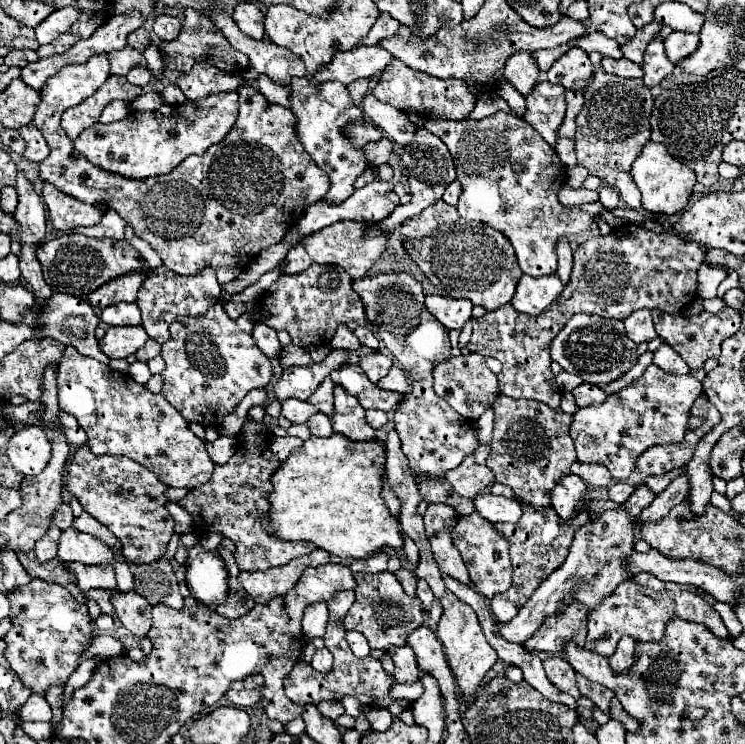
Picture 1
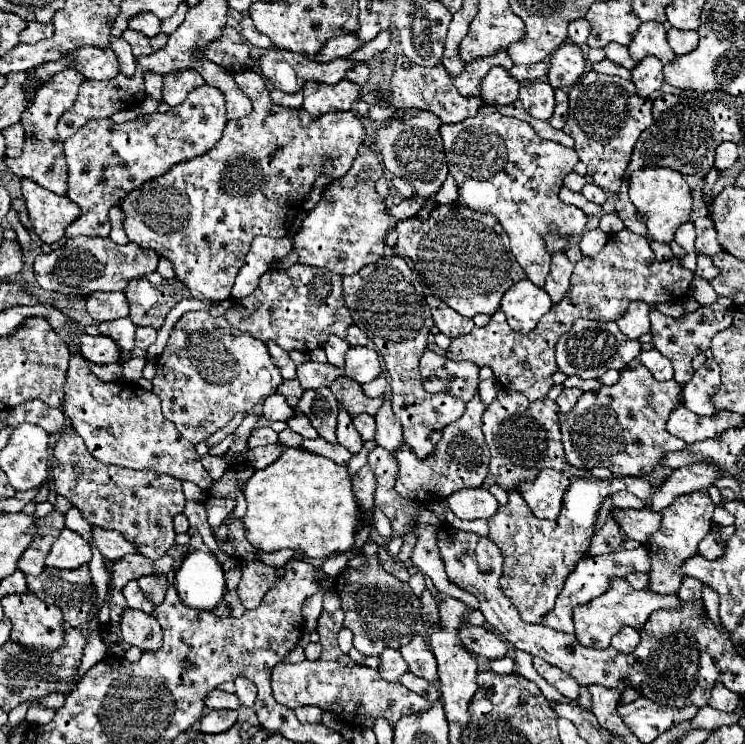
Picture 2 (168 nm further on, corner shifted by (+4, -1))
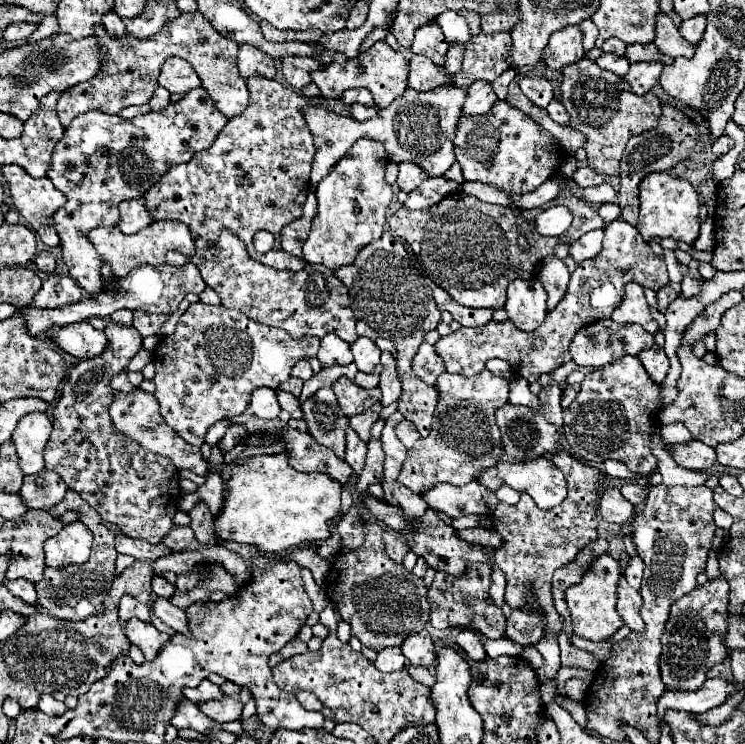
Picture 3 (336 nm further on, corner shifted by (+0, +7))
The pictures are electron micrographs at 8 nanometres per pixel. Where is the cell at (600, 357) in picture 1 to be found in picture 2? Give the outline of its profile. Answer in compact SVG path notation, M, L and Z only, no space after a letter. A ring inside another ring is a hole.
M576 319L572 329L564 333L556 345L556 363L558 369L566 375L576 375L580 379L598 379L610 369L624 369L634 357L640 355L642 345L630 341L616 323Z

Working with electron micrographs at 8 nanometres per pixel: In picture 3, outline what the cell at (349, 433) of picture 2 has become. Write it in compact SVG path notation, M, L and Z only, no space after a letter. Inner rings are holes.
M348 427L346 431L346 463L352 467L354 475L358 477L364 469L364 459L366 459L366 443Z

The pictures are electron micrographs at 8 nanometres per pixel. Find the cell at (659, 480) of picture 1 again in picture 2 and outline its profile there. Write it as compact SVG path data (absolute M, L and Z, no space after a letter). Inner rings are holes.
M644 477L572 479L563 496L562 513L556 521L538 519L518 491L508 491L508 505L500 507L498 513L488 519L488 537L500 547L504 555L504 573L500 577L502 591L514 603L526 623L540 623L542 615L554 607L554 601L562 591L566 577L572 573L582 553L590 547L596 523L596 517L592 515L598 515L606 495L616 493L624 487L642 501L648 501L652 495L652 485Z

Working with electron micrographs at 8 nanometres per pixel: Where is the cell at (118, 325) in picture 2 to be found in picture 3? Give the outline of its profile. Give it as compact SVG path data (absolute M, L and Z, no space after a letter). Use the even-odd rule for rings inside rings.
M112 321L104 329L108 345L102 355L88 361L78 361L70 371L62 385L60 397L52 409L52 435L44 451L44 467L56 471L66 485L76 491L90 507L98 511L98 515L120 527L120 531L132 539L146 539L150 543L160 543L164 535L172 529L174 513L178 511L180 487L178 487L178 469L172 465L168 457L150 453L142 449L136 441L118 433L112 425L112 417L108 413L110 403L114 401L114 389L110 387L110 379L122 373L136 351L142 347L142 337L134 327L114 325Z

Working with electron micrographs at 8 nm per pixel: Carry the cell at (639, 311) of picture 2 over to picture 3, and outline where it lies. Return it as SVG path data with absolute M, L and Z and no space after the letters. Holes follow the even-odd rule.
M628 283L624 287L624 297L616 307L616 311L610 315L610 319L616 323L638 323L652 335L660 331L658 323L650 315L644 289L638 283Z

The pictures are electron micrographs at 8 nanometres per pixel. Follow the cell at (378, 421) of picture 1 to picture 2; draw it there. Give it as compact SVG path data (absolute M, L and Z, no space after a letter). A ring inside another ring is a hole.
M362 413L362 415L356 415L354 417L354 425L358 429L358 433L362 435L364 441L372 441L374 435L376 435L376 419L368 413Z

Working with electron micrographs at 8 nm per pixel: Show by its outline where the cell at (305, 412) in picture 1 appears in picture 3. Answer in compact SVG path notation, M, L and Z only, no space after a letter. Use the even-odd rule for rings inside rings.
M258 387L252 397L250 397L250 409L256 417L260 419L276 419L278 413L282 411L276 397L274 397L274 391L272 389L266 389L266 387Z

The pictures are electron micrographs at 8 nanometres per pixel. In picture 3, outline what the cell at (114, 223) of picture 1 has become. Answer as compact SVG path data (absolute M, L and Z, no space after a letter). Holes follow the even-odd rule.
M128 199L120 205L120 223L118 227L122 233L138 233L138 229L144 229L152 223L152 217L148 215L142 199Z

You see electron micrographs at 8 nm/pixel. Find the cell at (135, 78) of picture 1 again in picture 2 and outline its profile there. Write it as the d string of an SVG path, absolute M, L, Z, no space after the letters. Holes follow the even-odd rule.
M114 37L110 39L110 47L114 49L114 53L118 53L118 63L120 63L120 71L126 77L132 77L136 73L136 57L132 55L130 45L124 39L114 41Z

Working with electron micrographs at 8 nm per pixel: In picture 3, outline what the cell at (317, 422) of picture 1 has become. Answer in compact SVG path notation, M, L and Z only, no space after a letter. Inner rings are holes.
M276 389L276 399L278 399L278 405L288 411L294 419L302 419L302 411L298 407L298 399L292 395L292 393L286 393L282 389Z

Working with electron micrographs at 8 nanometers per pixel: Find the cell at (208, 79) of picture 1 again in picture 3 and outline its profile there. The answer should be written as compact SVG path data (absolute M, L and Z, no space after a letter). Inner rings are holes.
M180 57L166 59L158 83L170 93L188 93L190 89L200 87L198 75L190 69L188 61L182 61Z

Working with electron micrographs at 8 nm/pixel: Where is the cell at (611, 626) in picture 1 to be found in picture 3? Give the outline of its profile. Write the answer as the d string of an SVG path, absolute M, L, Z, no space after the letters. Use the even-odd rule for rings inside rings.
M608 553L600 555L594 565L590 567L590 573L582 575L582 581L568 587L564 593L570 617L572 617L572 627L578 637L584 637L588 641L604 641L612 637L622 625L622 617L616 611L616 585L618 585L620 569L618 561L610 557Z

